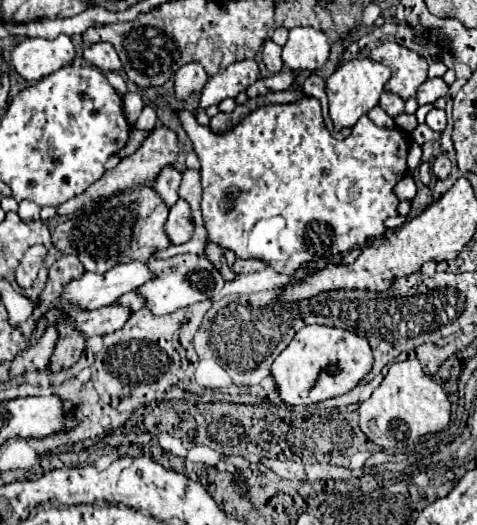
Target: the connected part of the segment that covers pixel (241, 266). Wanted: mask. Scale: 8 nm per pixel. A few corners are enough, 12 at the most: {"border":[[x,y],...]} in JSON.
{"border":[[236,259],[234,273],[254,273],[268,265],[260,259]]}

